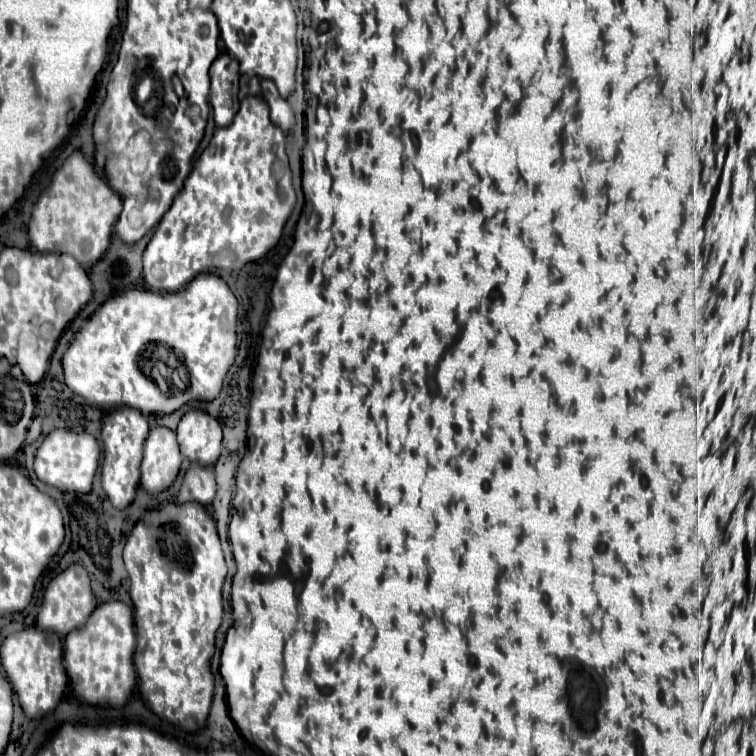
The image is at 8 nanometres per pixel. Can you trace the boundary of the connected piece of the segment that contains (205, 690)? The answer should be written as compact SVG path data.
M168 503L160 509L148 511L146 521L136 523L126 541L124 565L130 577L130 597L134 603L138 639L134 665L140 677L140 695L142 699L146 699L154 715L194 733L206 725L210 713L214 697L214 677L210 673L210 659L224 613L222 587L226 579L226 561L216 533L216 525L198 503Z

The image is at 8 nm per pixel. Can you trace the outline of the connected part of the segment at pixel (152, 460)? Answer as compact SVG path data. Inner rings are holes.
M152 427L144 445L140 485L150 495L164 493L176 481L180 463L182 459L176 443L176 433L164 427Z

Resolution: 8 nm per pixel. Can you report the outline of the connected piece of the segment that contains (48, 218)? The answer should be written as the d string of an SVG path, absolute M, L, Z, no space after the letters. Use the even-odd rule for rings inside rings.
M74 151L68 161L54 173L50 187L40 195L32 209L28 225L30 245L38 253L66 253L80 265L90 267L102 259L110 245L112 227L120 215L120 197L94 171L92 163L80 151Z

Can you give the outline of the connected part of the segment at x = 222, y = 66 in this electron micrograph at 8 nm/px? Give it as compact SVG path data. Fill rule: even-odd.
M220 55L212 69L212 87L210 87L210 105L212 105L212 115L218 127L228 127L232 123L236 111L238 111L238 63L230 55Z

